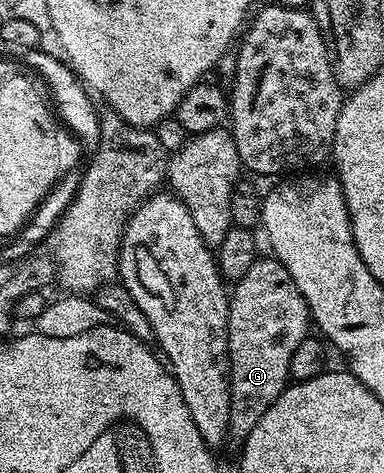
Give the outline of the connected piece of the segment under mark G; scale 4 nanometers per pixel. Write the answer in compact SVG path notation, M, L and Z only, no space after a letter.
M267 254L264 260L263 257L255 259L245 278L234 281L227 302L227 333L231 359L231 401L227 435L232 441L235 439L235 442L241 442L249 438L249 430L253 430L257 422L261 422L261 414L265 414L265 410L269 410L269 406L277 402L289 383L289 361L293 358L293 350L297 350L298 344L307 337L312 324L301 290L297 290L293 278L289 278L289 270L285 270L285 266L281 266L274 255Z

